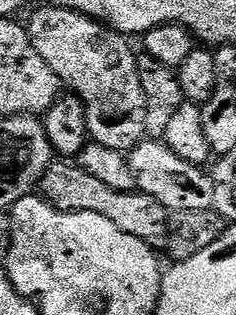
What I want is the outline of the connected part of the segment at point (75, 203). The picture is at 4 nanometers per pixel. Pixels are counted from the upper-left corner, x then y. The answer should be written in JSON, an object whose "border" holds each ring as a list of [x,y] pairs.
{"border":[[[54,160],[43,172],[39,187],[40,197],[55,207],[68,214],[75,212],[95,212],[114,222],[120,230],[127,232],[127,236],[135,236],[135,240],[143,240],[143,244],[154,248],[164,247],[169,235],[170,211],[166,210],[155,196],[147,196],[134,188],[127,192],[119,192],[103,180],[91,176],[80,164],[74,164],[69,160]]]}

